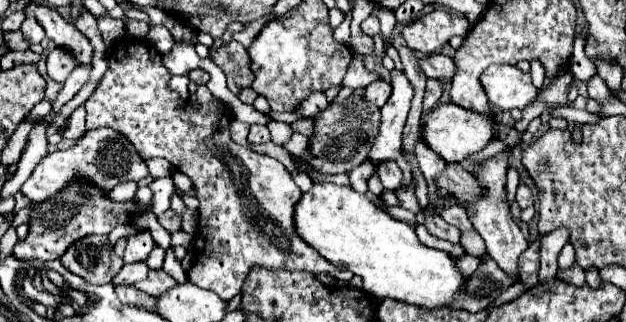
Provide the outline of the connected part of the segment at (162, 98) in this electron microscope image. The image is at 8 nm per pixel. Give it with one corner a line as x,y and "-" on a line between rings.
122,38
110,46
108,52
108,70
104,72
96,92
84,104
86,108
86,128
112,128
122,134
144,158
164,158
174,164
176,170
184,172
192,180
192,188
200,202
200,226
196,228
194,252
196,262
188,270
188,280
198,288
216,292
224,302
232,300
252,266
264,268
284,268
284,270
304,270
310,274
329,274
336,280
349,282
354,274
349,270
340,270
324,260
313,248
308,248
292,228
292,206
300,198
300,188
294,184
290,172
274,158
256,154
244,146
238,146
230,138
230,110
214,100
210,104
200,104
196,98
182,100
178,92
166,88
170,72
162,64
162,54
154,48
152,42
140,38

